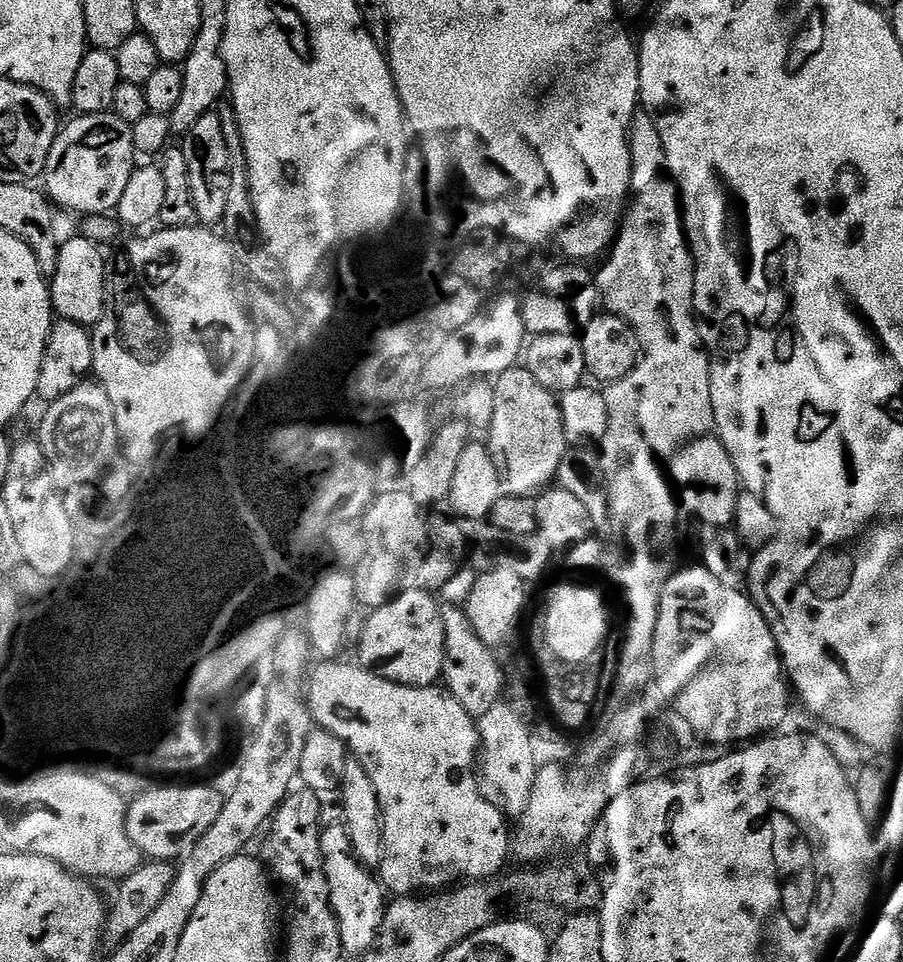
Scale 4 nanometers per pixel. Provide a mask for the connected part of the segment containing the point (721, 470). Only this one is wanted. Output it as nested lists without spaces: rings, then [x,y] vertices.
[[[715,435],[698,436],[683,445],[670,461],[670,480],[678,489],[679,507],[683,511],[685,508],[694,519],[701,520],[701,525],[728,526],[733,523],[742,485],[730,454]]]

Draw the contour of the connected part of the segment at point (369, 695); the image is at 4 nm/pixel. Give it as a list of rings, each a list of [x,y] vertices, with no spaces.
[[[320,662],[315,665],[307,673],[306,676],[306,699],[308,701],[308,709],[312,711],[312,719],[321,728],[325,728],[330,734],[334,734],[340,741],[343,742],[344,747],[348,749],[349,753],[357,760],[362,762],[362,766],[366,770],[366,774],[370,774],[370,782],[374,782],[374,790],[378,790],[378,802],[380,803],[380,809],[382,810],[382,818],[384,819],[384,853],[380,859],[378,865],[378,879],[385,889],[393,897],[399,898],[402,896],[411,896],[419,893],[421,890],[444,890],[449,886],[459,885],[461,882],[484,882],[489,878],[495,877],[497,873],[501,871],[500,867],[503,866],[507,860],[510,860],[510,824],[506,819],[503,812],[492,803],[484,794],[484,789],[480,783],[480,777],[478,775],[478,724],[477,721],[470,714],[466,714],[466,710],[462,710],[462,702],[458,702],[458,698],[454,698],[447,690],[440,686],[433,686],[430,688],[415,688],[414,686],[402,686],[401,684],[395,684],[390,682],[386,678],[382,678],[376,672],[371,672],[368,668],[360,667],[359,663],[352,662],[352,664],[340,664],[341,662]]]

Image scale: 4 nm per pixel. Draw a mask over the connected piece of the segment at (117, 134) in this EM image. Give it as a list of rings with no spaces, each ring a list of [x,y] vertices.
[[[113,111],[99,112],[89,116],[80,114],[75,118],[77,120],[70,121],[65,128],[63,125],[56,133],[56,141],[46,158],[42,177],[43,191],[57,209],[65,208],[68,212],[77,212],[77,217],[80,218],[115,213],[116,208],[122,202],[126,182],[130,182],[133,171],[138,164],[138,153],[132,137],[132,126],[122,122],[122,118],[118,118]]]

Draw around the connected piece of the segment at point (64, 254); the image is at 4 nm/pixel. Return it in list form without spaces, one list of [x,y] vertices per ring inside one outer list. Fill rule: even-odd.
[[[77,234],[73,240],[65,239],[60,245],[56,273],[50,277],[52,306],[55,315],[62,320],[75,324],[94,326],[104,313],[106,298],[106,256],[99,252],[97,241],[89,240],[83,234]]]

